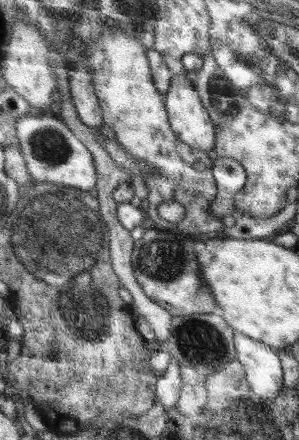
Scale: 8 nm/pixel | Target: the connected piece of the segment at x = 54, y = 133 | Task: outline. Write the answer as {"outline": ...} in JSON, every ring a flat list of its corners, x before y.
{"outline":[[27,112,17,118,16,139,33,181,61,183,85,191,97,184,98,172,92,152,58,116]]}

